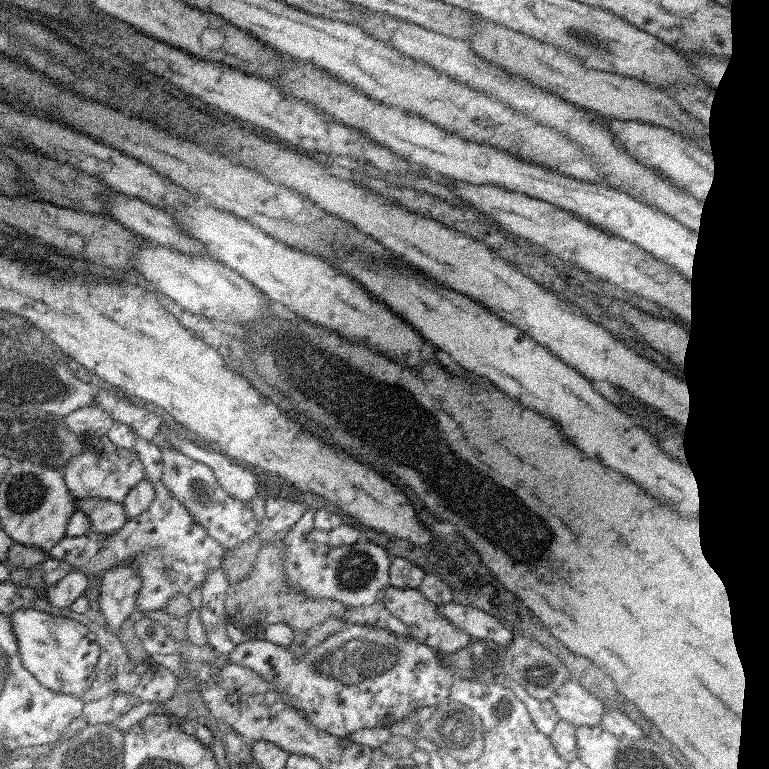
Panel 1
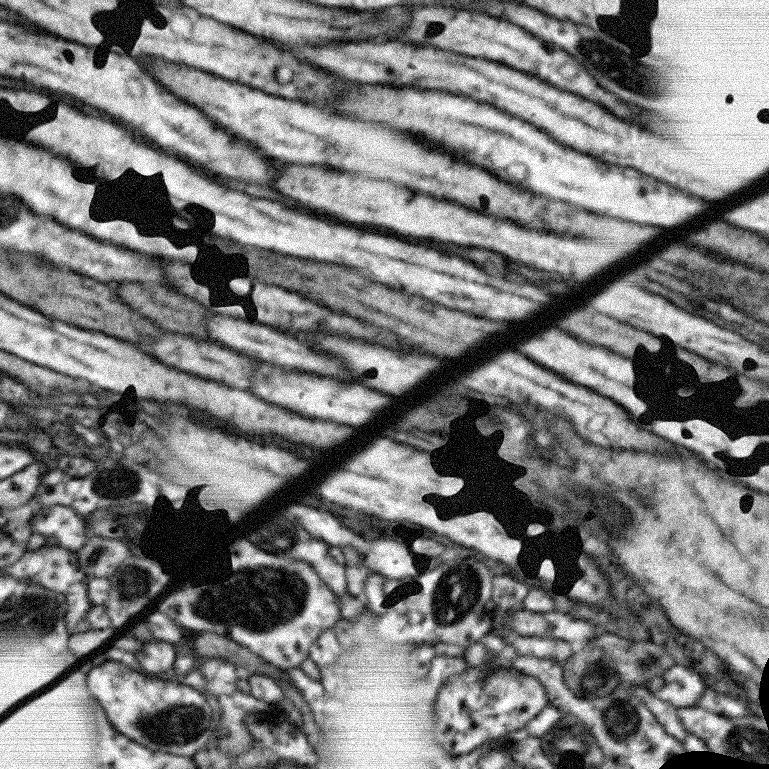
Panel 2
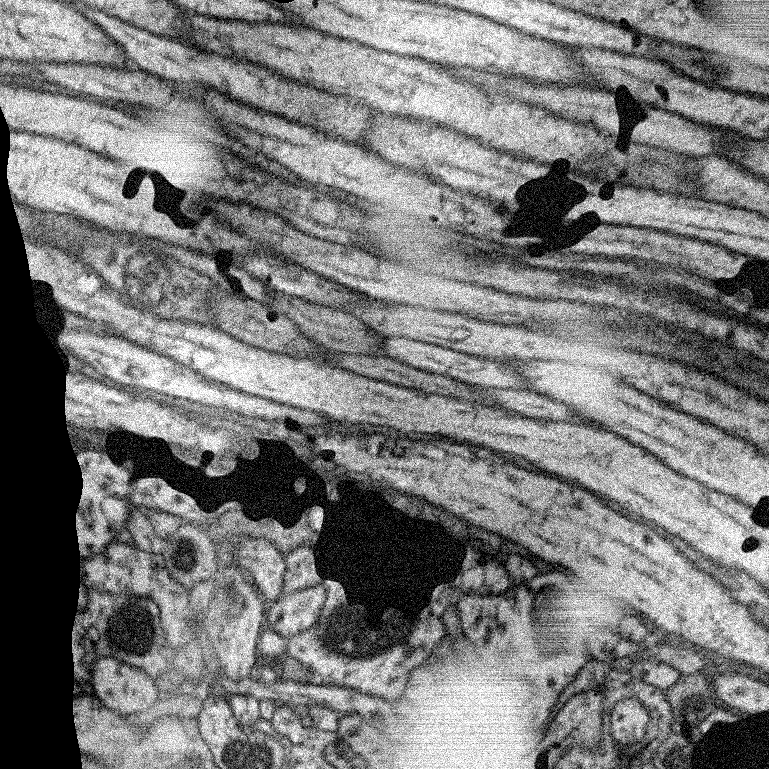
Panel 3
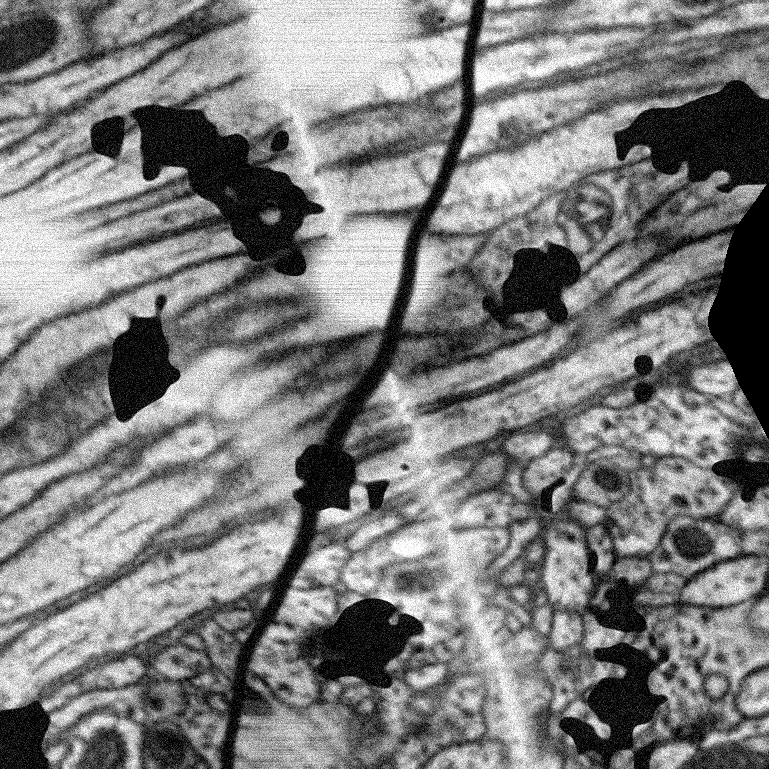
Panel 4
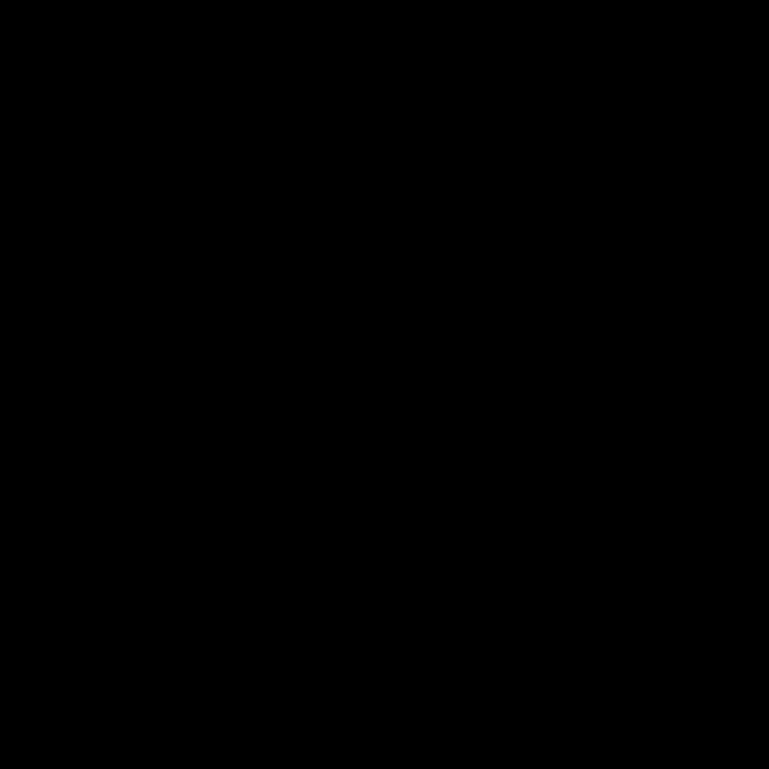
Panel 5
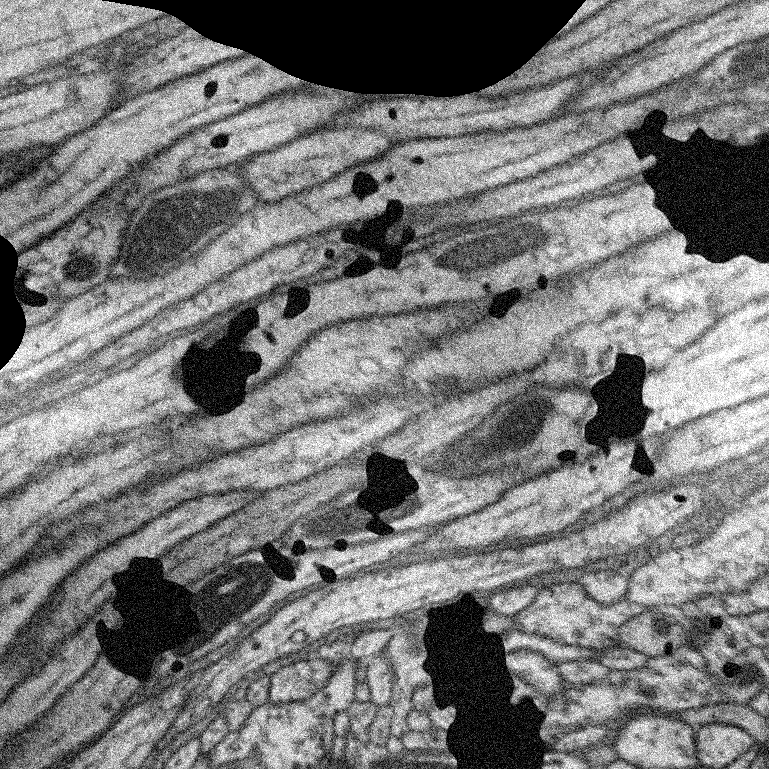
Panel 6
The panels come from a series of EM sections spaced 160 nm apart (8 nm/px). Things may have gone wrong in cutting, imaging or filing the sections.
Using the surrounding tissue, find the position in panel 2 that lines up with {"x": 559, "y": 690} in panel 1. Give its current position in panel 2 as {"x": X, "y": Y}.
{"x": 677, "y": 685}

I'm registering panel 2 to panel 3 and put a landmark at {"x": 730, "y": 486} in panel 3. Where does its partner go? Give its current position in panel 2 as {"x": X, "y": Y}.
{"x": 629, "y": 449}

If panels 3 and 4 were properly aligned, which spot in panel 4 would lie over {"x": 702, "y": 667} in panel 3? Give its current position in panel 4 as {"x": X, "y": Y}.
{"x": 137, "y": 657}

